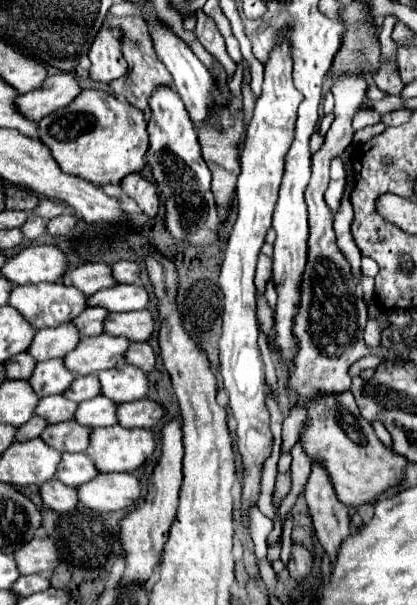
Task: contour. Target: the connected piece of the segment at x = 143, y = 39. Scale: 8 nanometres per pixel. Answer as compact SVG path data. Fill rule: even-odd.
M126 16L126 18L110 18L110 26L118 26L122 30L122 40L120 40L120 48L122 54L128 62L128 74L124 78L114 80L110 86L114 88L114 92L122 98L126 98L130 104L134 104L140 110L146 110L148 106L148 98L154 92L154 88L158 86L170 86L170 72L166 72L166 66L156 58L154 52L154 42L152 36L146 28L146 22L140 16Z

